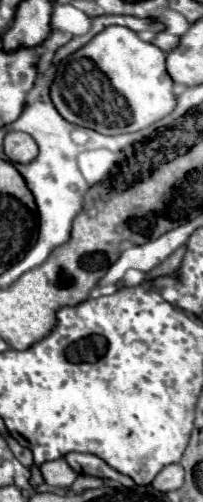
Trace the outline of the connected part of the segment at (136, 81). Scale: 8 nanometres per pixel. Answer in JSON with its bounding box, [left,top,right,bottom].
[50,27,176,135]

